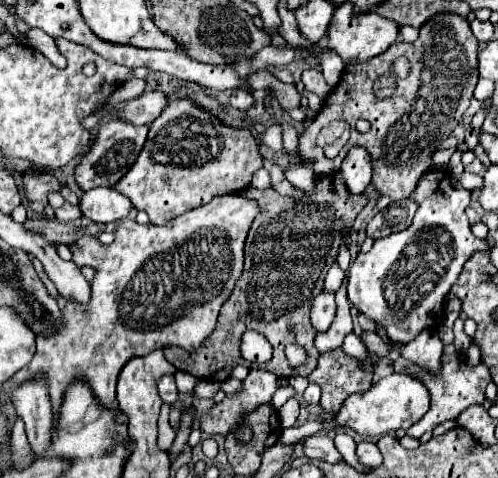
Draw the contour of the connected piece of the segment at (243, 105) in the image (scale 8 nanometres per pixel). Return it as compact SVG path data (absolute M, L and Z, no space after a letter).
M235 89L233 93L231 93L231 97L229 97L229 103L233 105L233 107L237 107L237 109L241 109L241 111L247 111L251 105L253 105L253 95L251 95L251 91L249 89Z

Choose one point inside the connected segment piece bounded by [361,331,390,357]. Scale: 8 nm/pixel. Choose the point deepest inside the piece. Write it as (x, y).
(373, 342)

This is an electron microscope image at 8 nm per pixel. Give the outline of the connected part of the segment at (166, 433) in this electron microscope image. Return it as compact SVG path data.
M164 403L161 407L160 416L158 419L157 445L161 449L167 449L170 447L176 437L176 433L169 422L170 409L171 406Z

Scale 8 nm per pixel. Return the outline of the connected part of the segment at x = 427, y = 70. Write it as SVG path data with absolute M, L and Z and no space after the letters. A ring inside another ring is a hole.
M435 15L429 19L415 43L393 43L383 55L369 59L367 63L345 65L341 73L341 81L323 101L321 111L313 119L311 127L303 133L299 151L303 157L313 157L317 176L331 175L339 169L341 161L353 147L365 147L371 155L373 179L371 185L383 197L391 201L405 199L417 185L419 177L429 169L435 149L453 133L457 123L461 121L469 101L473 97L473 89L479 81L477 73L477 49L479 43L473 37L467 19L461 15ZM405 55L413 71L407 79L397 79L397 87L391 97L379 99L373 93L373 83L381 75L389 73L389 65L395 57ZM343 119L351 125L351 139L341 149L341 153L333 159L323 155L323 149L317 147L317 135L325 127L327 121ZM365 119L371 123L367 133L359 133L355 123Z

